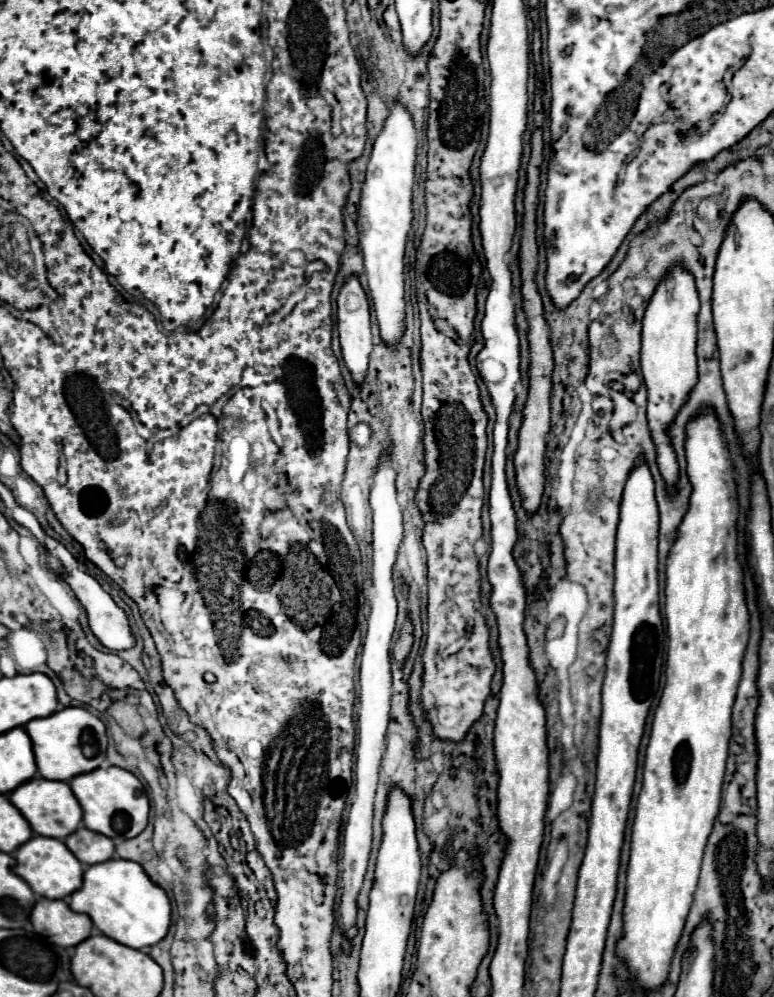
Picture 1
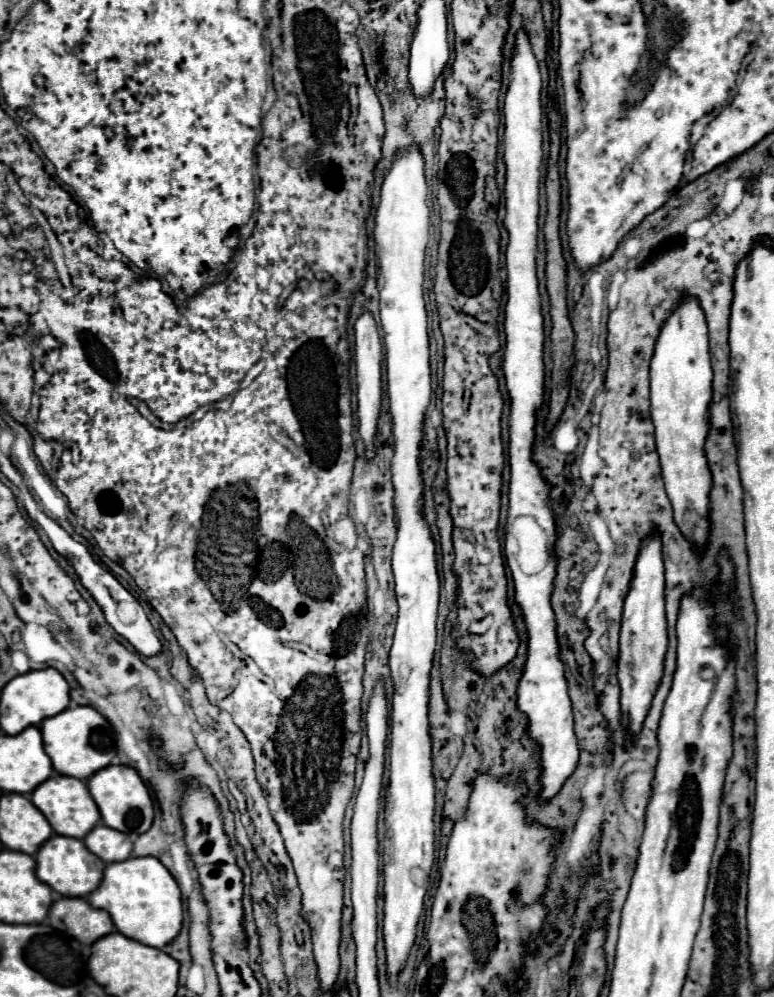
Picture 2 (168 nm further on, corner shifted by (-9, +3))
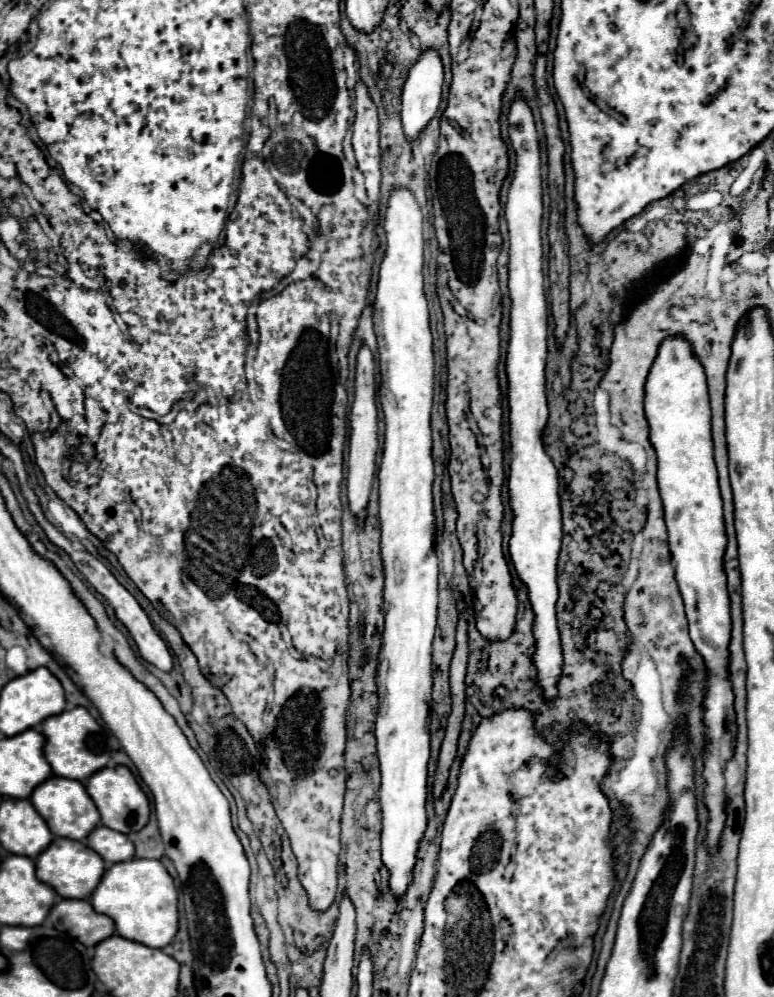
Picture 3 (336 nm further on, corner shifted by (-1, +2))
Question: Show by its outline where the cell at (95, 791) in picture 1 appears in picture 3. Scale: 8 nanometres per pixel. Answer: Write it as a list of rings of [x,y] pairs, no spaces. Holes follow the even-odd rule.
[[[115,766],[115,768],[103,768],[99,772],[95,772],[87,784],[85,784],[89,796],[93,798],[99,814],[101,814],[101,824],[111,828],[111,830],[117,830],[117,832],[123,832],[123,834],[129,834],[129,832],[139,832],[147,820],[149,820],[149,800],[145,796],[145,792],[141,790],[141,786],[137,784],[135,776],[131,774],[131,770],[127,766]]]

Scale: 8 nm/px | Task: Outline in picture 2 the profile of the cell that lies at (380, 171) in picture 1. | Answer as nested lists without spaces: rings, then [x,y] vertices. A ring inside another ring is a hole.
[[[417,143],[409,149],[399,149],[395,153],[393,165],[385,175],[381,185],[381,197],[375,211],[375,255],[379,263],[377,289],[381,293],[381,327],[383,343],[387,357],[387,395],[393,415],[393,435],[395,435],[395,457],[391,461],[393,487],[395,487],[395,517],[397,517],[397,541],[393,549],[393,573],[395,573],[395,593],[399,603],[399,617],[393,647],[389,653],[389,667],[393,677],[393,711],[391,711],[391,745],[389,745],[389,785],[385,789],[385,825],[387,833],[383,839],[383,941],[387,955],[387,979],[397,981],[399,971],[407,963],[409,951],[415,943],[417,921],[423,911],[423,897],[429,885],[429,873],[435,861],[435,829],[433,829],[433,811],[435,811],[435,785],[431,775],[431,735],[427,721],[427,703],[429,703],[429,671],[435,653],[437,639],[437,603],[439,603],[439,575],[435,563],[435,543],[429,535],[429,525],[421,513],[423,505],[423,485],[419,471],[419,441],[423,435],[423,413],[431,397],[431,371],[429,371],[429,337],[427,337],[427,313],[423,301],[423,259],[425,245],[429,237],[429,207],[427,207],[427,183],[423,171],[423,155]]]

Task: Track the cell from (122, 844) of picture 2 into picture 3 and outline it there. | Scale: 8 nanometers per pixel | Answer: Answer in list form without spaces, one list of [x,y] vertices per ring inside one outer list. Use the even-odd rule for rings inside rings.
[[[97,826],[89,836],[87,836],[87,846],[91,846],[105,862],[125,862],[131,860],[135,854],[135,846],[133,842],[117,832],[111,830],[107,826]]]

